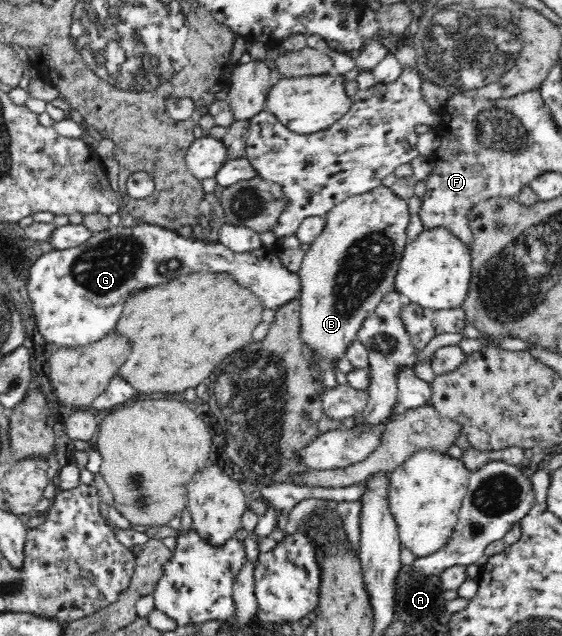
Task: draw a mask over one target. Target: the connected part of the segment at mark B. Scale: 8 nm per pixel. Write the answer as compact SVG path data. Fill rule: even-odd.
M382 184L361 195L346 197L325 214L322 232L310 243L301 267L297 270L302 283L300 292L300 323L302 339L307 348L313 348L319 362L331 361L336 364L346 348L356 341L356 333L362 321L378 306L382 298L395 290L395 276L406 244L410 241L406 226L410 222L407 199L398 196L390 187Z

